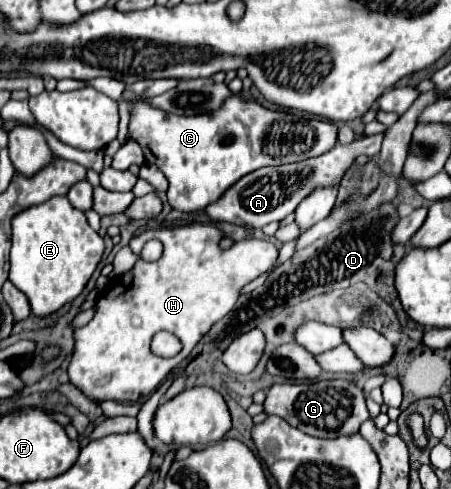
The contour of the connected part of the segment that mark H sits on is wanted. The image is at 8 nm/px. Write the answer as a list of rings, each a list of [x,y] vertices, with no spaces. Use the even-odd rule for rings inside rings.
[[[189,224],[189,226],[179,226],[179,228],[145,230],[137,236],[133,236],[129,246],[133,248],[135,254],[139,254],[143,244],[151,238],[159,238],[163,242],[163,246],[165,246],[163,256],[157,262],[137,260],[135,266],[127,274],[115,278],[99,294],[99,298],[95,302],[93,320],[73,332],[75,352],[73,352],[67,372],[69,372],[71,384],[77,386],[91,400],[139,402],[139,400],[151,396],[155,392],[155,388],[159,388],[161,382],[169,376],[169,372],[191,354],[195,344],[209,332],[209,328],[233,308],[233,304],[241,296],[243,286],[249,284],[251,280],[255,280],[261,272],[267,272],[277,260],[277,248],[273,244],[269,244],[267,240],[259,240],[259,238],[241,240],[233,248],[223,250],[221,240],[225,238],[225,234],[217,226],[211,226],[211,224]],[[159,330],[167,330],[183,342],[183,350],[177,356],[159,358],[151,352],[151,348],[149,348],[151,338]]]

